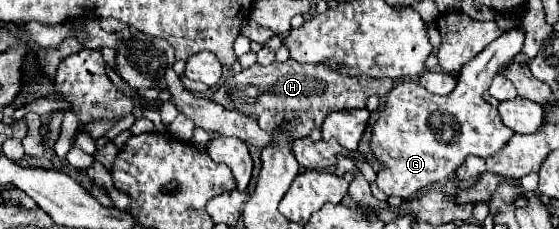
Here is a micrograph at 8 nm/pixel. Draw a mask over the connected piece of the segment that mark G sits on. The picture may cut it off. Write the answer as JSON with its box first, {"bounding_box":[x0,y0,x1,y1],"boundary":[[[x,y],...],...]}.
{"bounding_box":[370,27,522,199],"boundary":[[[522,27],[504,31],[482,53],[478,53],[474,61],[468,61],[462,67],[458,85],[450,95],[432,95],[416,81],[402,81],[388,93],[370,141],[374,155],[384,165],[376,177],[376,187],[382,193],[388,197],[398,195],[410,199],[420,189],[454,175],[466,157],[490,157],[510,141],[514,131],[502,123],[498,111],[482,99],[482,93],[490,87],[498,69],[522,51],[522,45]]]}

